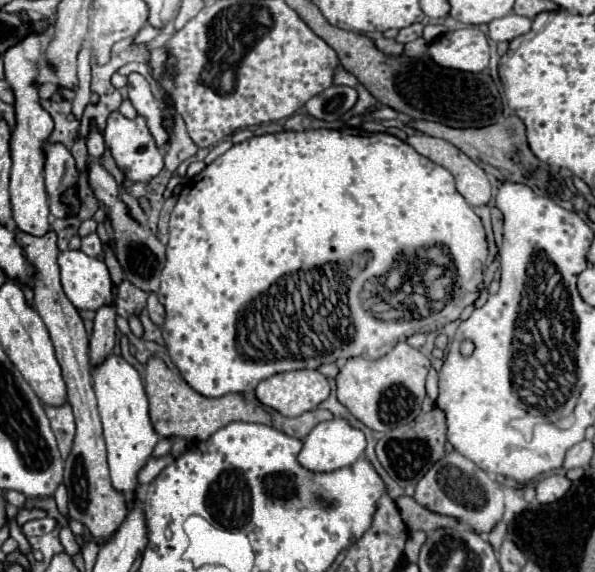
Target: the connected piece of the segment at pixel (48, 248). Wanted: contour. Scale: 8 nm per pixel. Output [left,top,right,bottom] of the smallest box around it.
[17,232,129,546]

